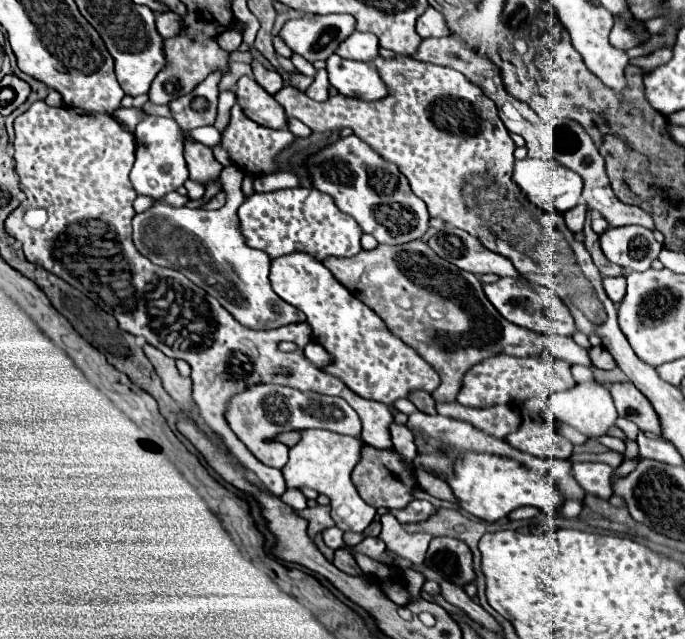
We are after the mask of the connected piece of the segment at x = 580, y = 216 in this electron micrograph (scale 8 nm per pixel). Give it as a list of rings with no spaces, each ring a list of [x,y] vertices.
[[[580,203],[580,205],[576,205],[576,209],[568,209],[568,211],[564,213],[564,221],[566,221],[566,225],[568,225],[574,233],[580,233],[580,231],[582,231],[584,219],[586,219],[586,211],[588,211],[586,203]]]

